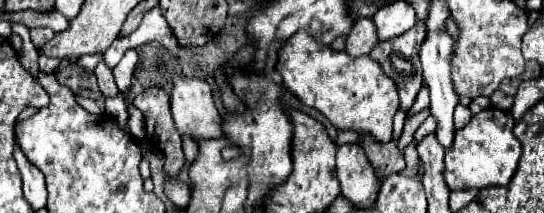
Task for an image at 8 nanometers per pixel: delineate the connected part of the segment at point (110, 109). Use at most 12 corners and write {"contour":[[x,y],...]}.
{"contour":[[122,94],[104,98],[104,112],[128,132],[128,110]]}

